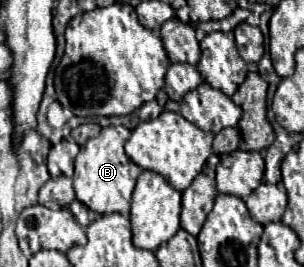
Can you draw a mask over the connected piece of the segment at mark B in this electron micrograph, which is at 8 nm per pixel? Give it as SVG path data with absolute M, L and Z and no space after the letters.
M123 125L119 127L103 127L101 133L93 139L89 139L79 155L75 157L75 193L77 199L87 205L91 211L107 215L107 213L121 213L129 215L129 203L131 203L131 193L135 187L135 181L141 173L141 167L137 167L129 157L125 159L123 145L129 139L131 131L125 129Z

